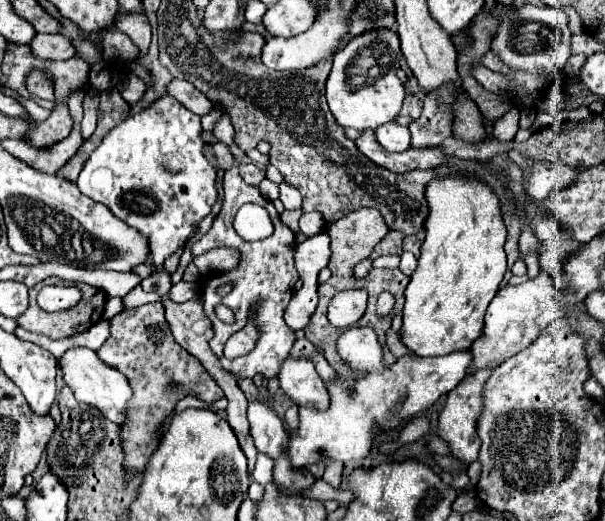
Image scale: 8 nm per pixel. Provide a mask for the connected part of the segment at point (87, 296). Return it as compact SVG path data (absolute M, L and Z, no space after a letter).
M40 284L30 288L30 306L22 318L16 318L18 326L30 330L30 332L40 332L46 334L52 340L60 340L66 336L72 336L76 332L88 330L102 318L104 304L106 304L106 292L102 288L94 288L88 284L78 284L82 290L82 300L76 308L66 310L66 312L54 312L48 314L38 308L36 304L36 294L40 290Z

